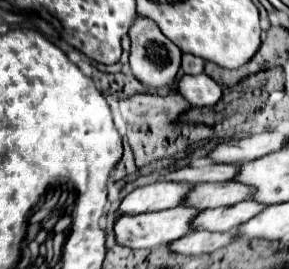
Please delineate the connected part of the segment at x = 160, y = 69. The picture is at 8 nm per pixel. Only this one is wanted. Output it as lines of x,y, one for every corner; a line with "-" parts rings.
134,17
134,23
128,31
132,49
130,49
130,69
132,75
144,83
146,87
172,87
176,73
180,69
180,55
182,51
156,27
156,23
148,17

